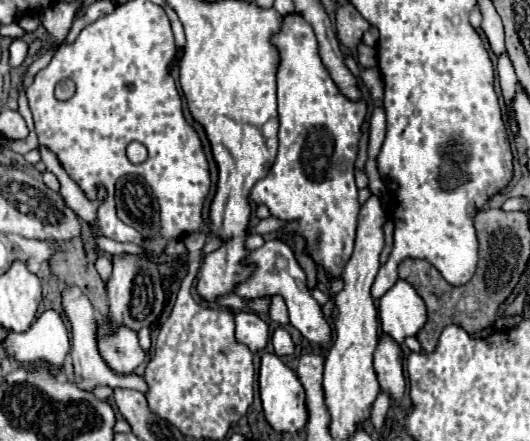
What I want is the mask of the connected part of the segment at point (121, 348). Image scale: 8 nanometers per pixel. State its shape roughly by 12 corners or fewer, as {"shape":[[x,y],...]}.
{"shape":[[122,326],[110,336],[100,328],[100,352],[120,374],[132,374],[146,360],[138,334]]}

